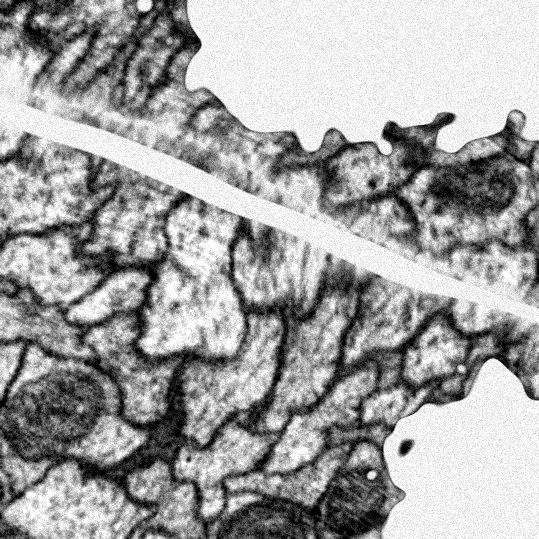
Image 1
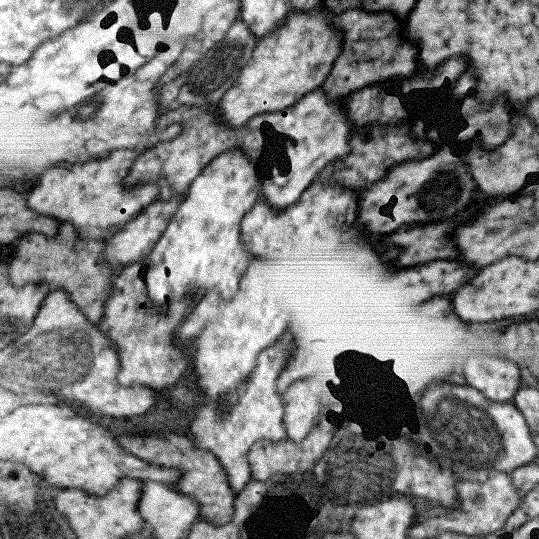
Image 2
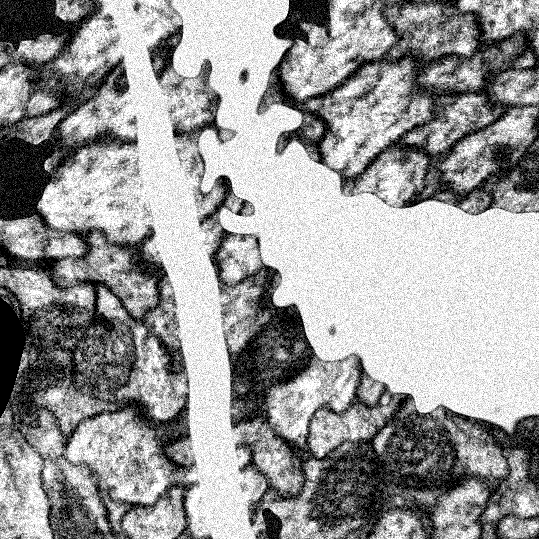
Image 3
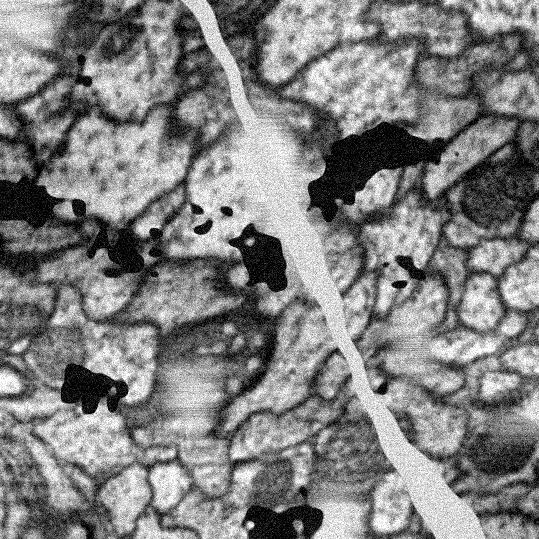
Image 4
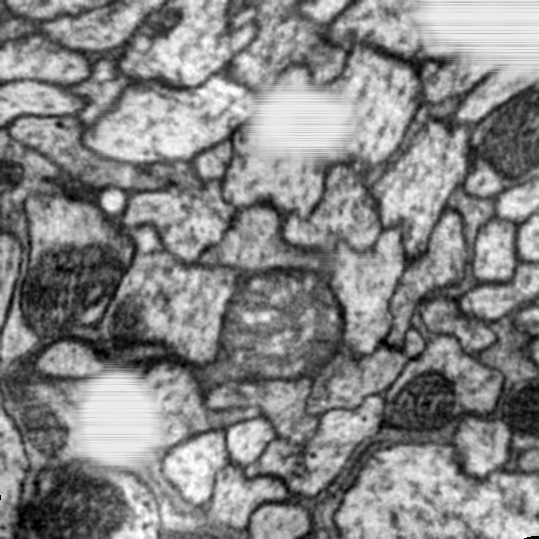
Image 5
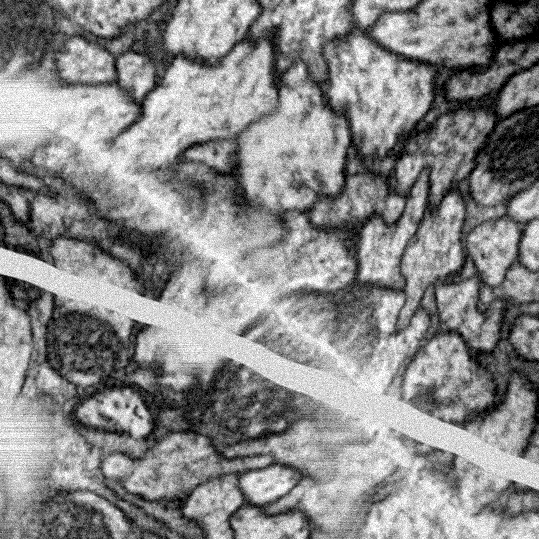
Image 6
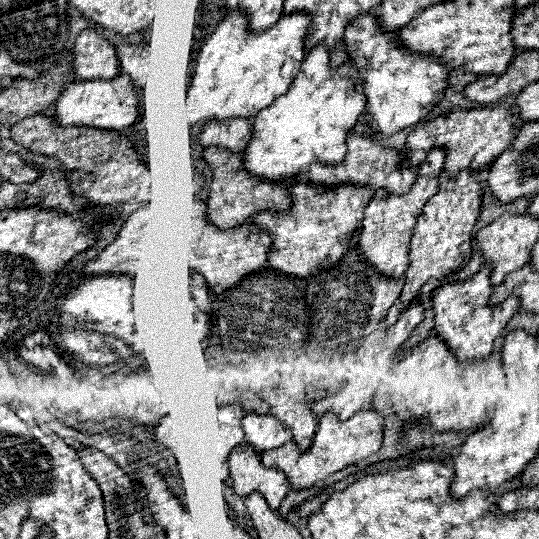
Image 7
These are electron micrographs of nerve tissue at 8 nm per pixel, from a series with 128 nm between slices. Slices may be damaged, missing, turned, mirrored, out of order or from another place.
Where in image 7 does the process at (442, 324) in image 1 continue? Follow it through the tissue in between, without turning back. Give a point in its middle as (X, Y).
(507, 243)

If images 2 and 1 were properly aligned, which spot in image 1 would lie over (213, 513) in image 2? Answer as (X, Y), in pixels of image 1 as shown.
(201, 523)

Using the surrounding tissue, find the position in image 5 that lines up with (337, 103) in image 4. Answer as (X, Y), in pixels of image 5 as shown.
(349, 61)

